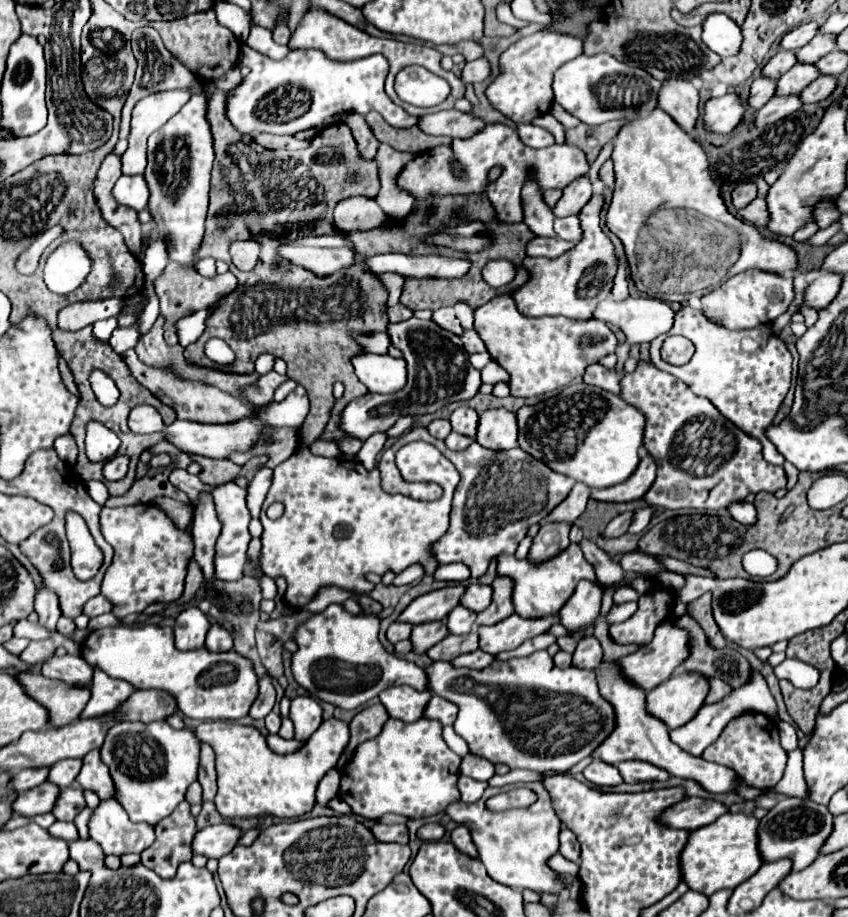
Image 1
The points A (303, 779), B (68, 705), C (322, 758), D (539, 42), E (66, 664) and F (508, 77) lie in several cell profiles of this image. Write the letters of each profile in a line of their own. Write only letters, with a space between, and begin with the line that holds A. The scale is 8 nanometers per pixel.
A C
B
D F
E

